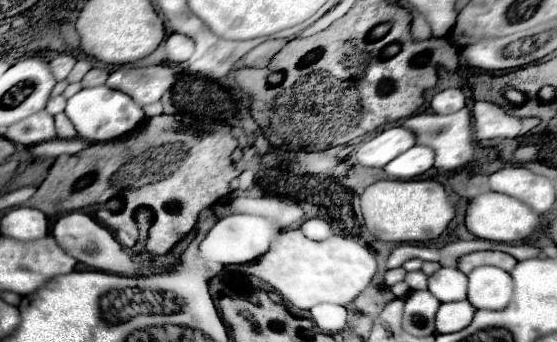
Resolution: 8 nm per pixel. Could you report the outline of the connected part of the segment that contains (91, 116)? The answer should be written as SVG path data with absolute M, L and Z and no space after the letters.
M95 86L95 88L79 90L75 96L67 100L65 114L73 122L77 134L89 142L107 142L107 140L125 136L131 130L135 130L137 124L145 118L141 106L137 106L127 94L113 90L109 86Z

